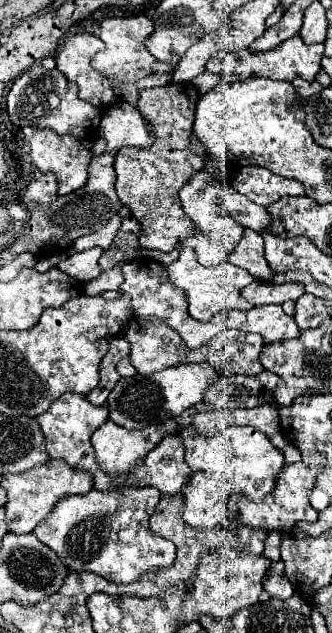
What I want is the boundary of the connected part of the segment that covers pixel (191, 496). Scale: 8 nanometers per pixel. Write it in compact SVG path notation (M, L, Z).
M184 425L178 435L182 437L186 449L184 461L192 469L192 477L182 489L186 497L184 521L190 527L214 527L220 521L218 517L224 515L228 497L234 493L246 495L252 501L262 501L262 497L274 489L274 481L284 465L282 451L278 451L264 433L258 433L250 427L230 427L214 437L202 437L200 433L194 433L190 425Z

